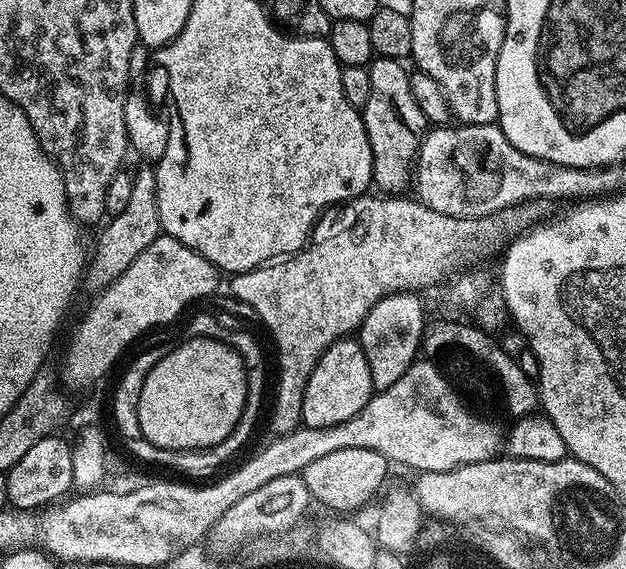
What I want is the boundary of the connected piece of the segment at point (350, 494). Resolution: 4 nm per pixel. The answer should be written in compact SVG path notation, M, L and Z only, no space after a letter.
M334 450L334 454L326 454L310 462L302 475L308 495L315 503L317 500L318 503L333 508L332 512L336 514L352 514L355 508L377 499L388 480L388 468L390 469L389 460L374 450Z

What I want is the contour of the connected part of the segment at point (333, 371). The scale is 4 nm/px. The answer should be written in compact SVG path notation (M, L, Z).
M352 338L335 340L308 375L300 411L303 427L338 426L338 422L354 418L354 414L358 414L358 410L362 410L362 406L366 406L373 395L370 366L366 362L362 346Z

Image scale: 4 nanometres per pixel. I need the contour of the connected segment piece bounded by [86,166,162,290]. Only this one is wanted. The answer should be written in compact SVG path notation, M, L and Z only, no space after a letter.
M144 166L140 173L135 173L130 206L107 222L109 224L101 230L96 240L96 253L93 256L91 253L86 264L86 284L95 290L103 290L117 280L128 269L130 262L134 262L134 258L138 258L138 254L142 254L142 250L146 250L146 246L162 234L156 201L156 174L151 167Z

